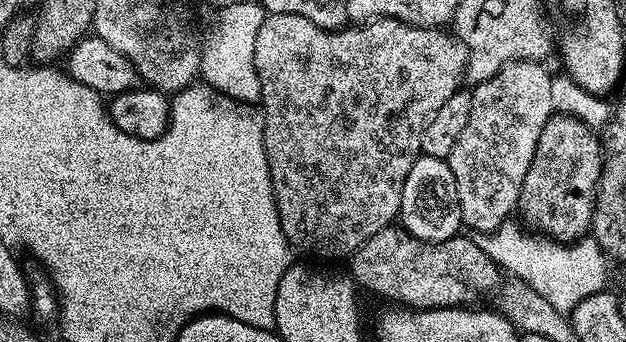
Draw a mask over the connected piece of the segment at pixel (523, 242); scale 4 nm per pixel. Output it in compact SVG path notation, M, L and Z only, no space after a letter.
M510 220L494 233L475 233L473 240L504 274L511 273L507 275L533 287L541 299L548 301L561 314L571 314L581 299L589 299L589 295L597 295L608 288L609 258L594 236L588 235L570 243L552 241Z

